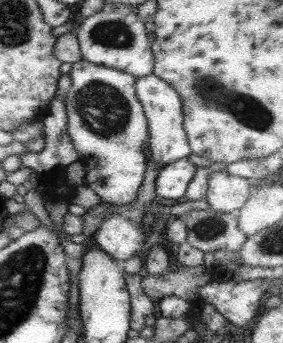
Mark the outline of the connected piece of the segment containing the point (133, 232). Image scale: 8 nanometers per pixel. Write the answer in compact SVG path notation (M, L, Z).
M113 213L102 219L92 236L98 249L119 262L140 251L140 245L145 240L144 233L124 215Z

